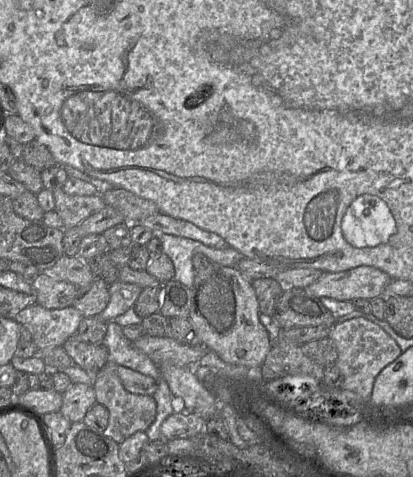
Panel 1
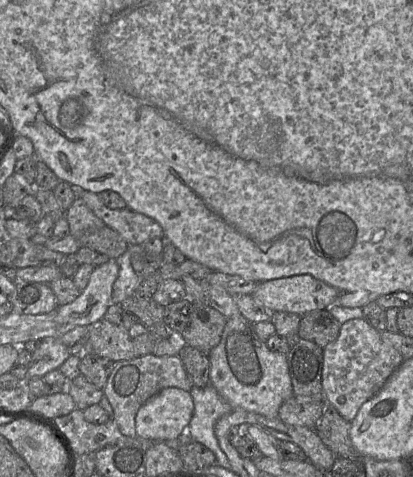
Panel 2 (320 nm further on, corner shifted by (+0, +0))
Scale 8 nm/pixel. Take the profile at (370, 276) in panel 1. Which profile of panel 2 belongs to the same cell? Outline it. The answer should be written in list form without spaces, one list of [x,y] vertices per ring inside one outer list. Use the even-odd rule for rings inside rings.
[[[309,274],[260,282],[251,294],[270,312],[291,312],[299,316],[330,308],[339,295],[338,289]]]

